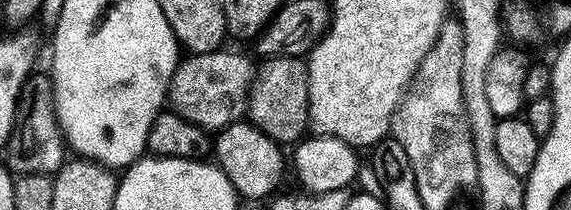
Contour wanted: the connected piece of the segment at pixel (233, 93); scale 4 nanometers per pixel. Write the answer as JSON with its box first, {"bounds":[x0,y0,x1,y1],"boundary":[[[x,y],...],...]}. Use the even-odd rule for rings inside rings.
{"bounds":[170,50,256,133],"boundary":[[[227,50],[188,54],[180,58],[171,78],[170,106],[181,117],[193,121],[193,125],[208,133],[218,133],[229,124],[242,120],[247,110],[247,98],[251,95],[251,80],[255,77],[256,68],[253,63],[251,67],[245,56]]]}

